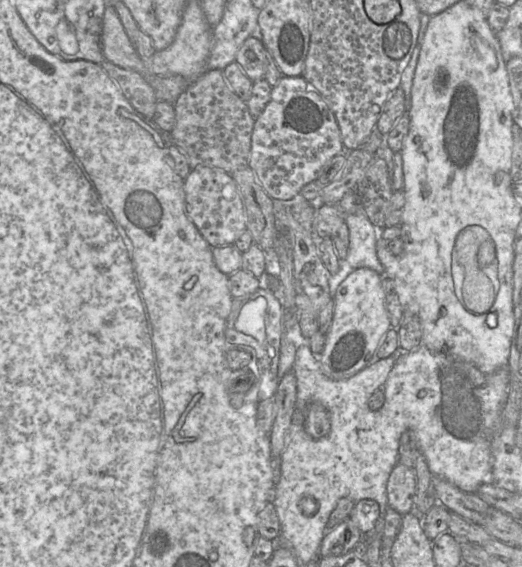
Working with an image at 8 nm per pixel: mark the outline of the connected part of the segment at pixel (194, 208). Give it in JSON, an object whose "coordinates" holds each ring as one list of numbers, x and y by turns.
{"coordinates":[[198,166,191,170,184,181,185,206,189,219,204,240,212,247,234,245,236,239,246,231,246,213,240,189,232,175,216,167]]}

